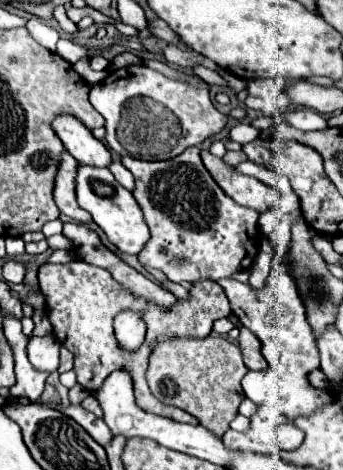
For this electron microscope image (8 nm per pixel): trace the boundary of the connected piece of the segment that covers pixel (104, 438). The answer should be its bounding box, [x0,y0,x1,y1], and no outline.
[50,405,112,447]

